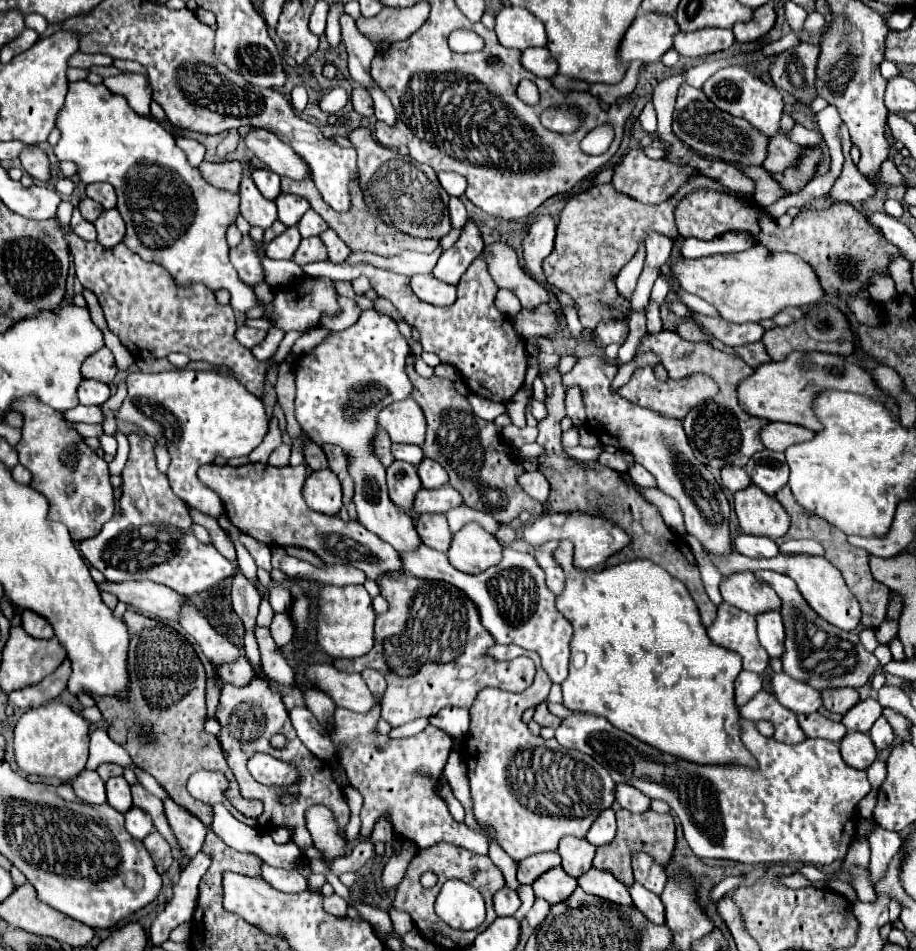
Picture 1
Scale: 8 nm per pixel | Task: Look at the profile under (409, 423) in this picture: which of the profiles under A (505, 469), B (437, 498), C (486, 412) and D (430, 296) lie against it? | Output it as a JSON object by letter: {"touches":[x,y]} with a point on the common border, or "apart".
{"A":{"touches":[423,416]},"B":"apart","C":"apart","D":"apart"}

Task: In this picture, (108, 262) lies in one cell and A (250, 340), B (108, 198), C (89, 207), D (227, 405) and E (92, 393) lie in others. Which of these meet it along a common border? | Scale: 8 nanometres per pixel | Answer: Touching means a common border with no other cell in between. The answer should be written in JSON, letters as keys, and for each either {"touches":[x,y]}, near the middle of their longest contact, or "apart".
{"A":{"touches":[239,341]},"B":"apart","C":"apart","D":{"touches":[245,387]},"E":"apart"}

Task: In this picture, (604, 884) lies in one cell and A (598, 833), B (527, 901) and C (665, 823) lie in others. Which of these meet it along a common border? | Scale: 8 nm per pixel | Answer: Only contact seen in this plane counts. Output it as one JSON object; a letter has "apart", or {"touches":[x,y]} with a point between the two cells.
{"A":"apart","B":"apart","C":{"touches":[611,874]}}

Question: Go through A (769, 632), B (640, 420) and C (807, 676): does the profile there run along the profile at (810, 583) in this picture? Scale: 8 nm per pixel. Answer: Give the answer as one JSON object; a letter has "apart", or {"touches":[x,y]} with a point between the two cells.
{"A":"apart","B":{"touches":[721,556]},"C":{"touches":[804,598]}}

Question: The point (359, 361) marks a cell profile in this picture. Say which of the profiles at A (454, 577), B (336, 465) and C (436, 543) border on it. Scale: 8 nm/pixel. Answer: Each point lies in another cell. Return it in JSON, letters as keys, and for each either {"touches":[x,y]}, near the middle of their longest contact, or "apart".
{"A":{"touches":[410,551]},"B":{"touches":[346,465]},"C":{"touches":[416,530]}}

